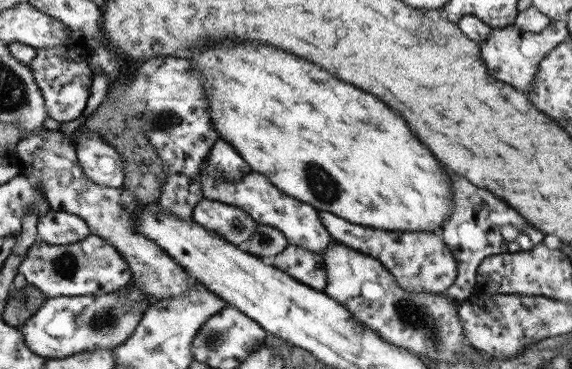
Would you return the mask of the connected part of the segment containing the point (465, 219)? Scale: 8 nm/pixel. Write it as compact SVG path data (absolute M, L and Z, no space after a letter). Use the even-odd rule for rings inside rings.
M447 170L447 174L449 174L451 190L453 190L453 210L448 216L448 220L445 219L441 225L439 235L449 247L457 262L457 278L454 284L446 291L445 295L455 306L459 307L469 298L474 297L473 293L476 293L476 273L484 258L501 253L516 253L517 251L531 250L534 246L543 242L545 234L537 230L534 226L531 226L526 220L523 220L523 217L518 212L515 212L506 202L503 202L497 196L493 196L493 194L489 194L489 190L481 190L481 188L473 186L467 178L457 176L457 174L451 174L449 170ZM505 226L511 226L513 230L517 230L517 234L519 235L511 238L511 240L505 238L503 232L501 232Z

